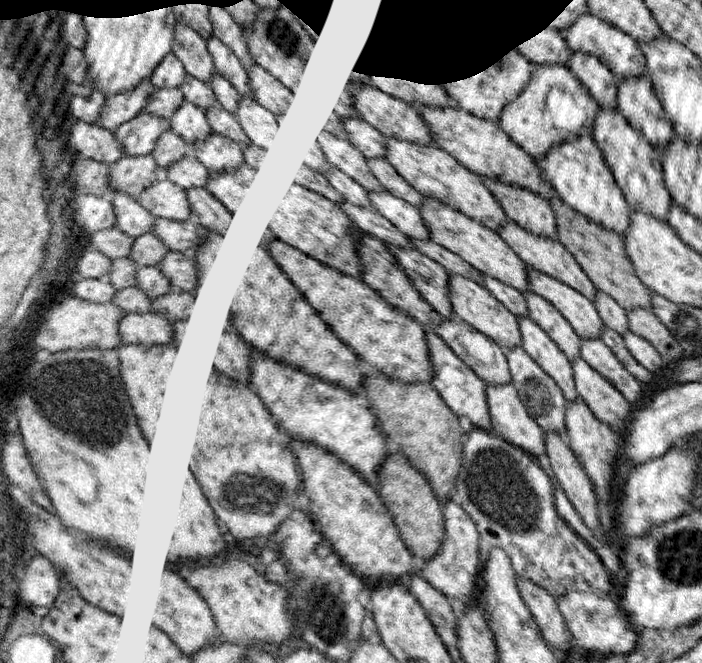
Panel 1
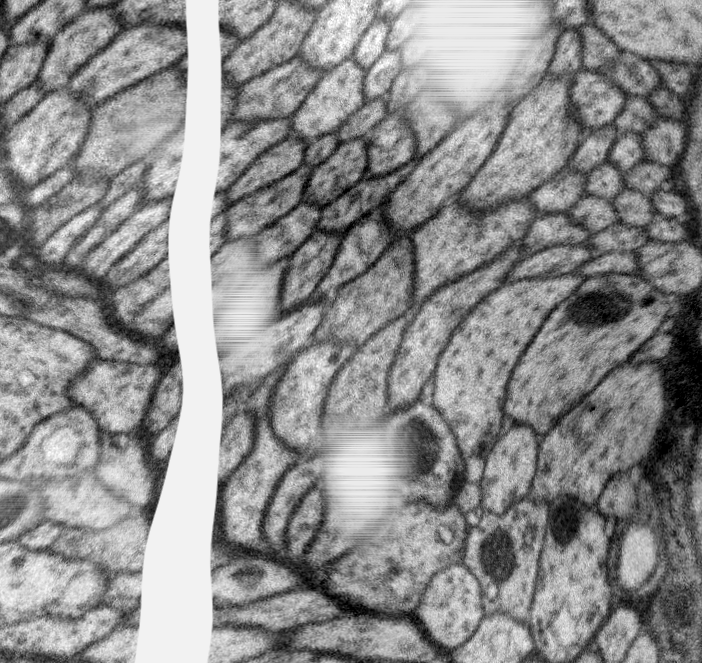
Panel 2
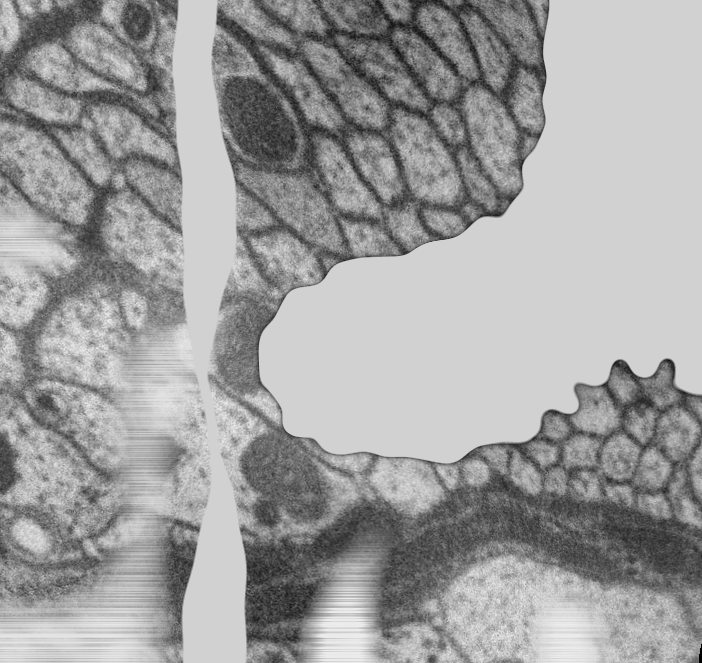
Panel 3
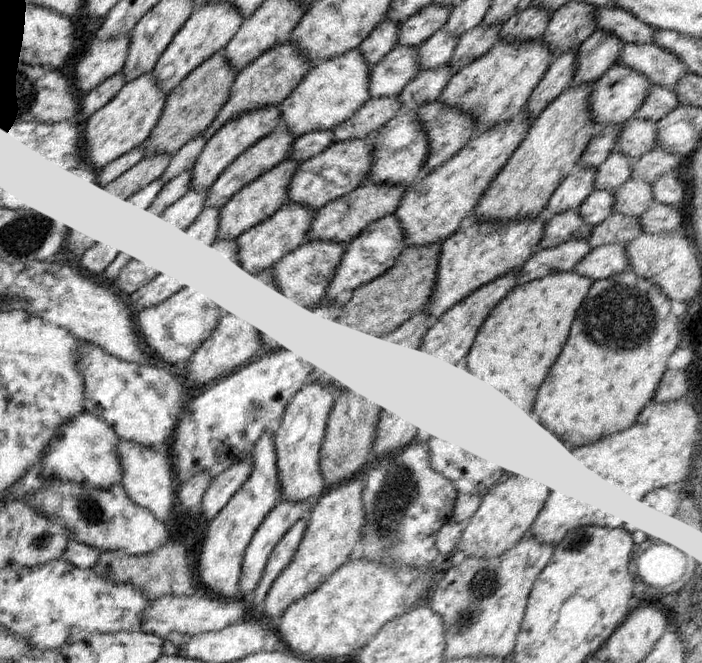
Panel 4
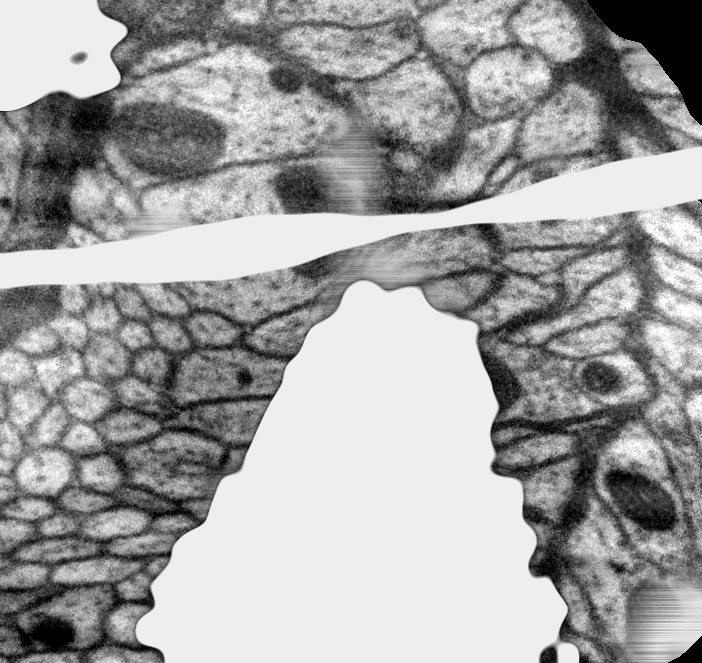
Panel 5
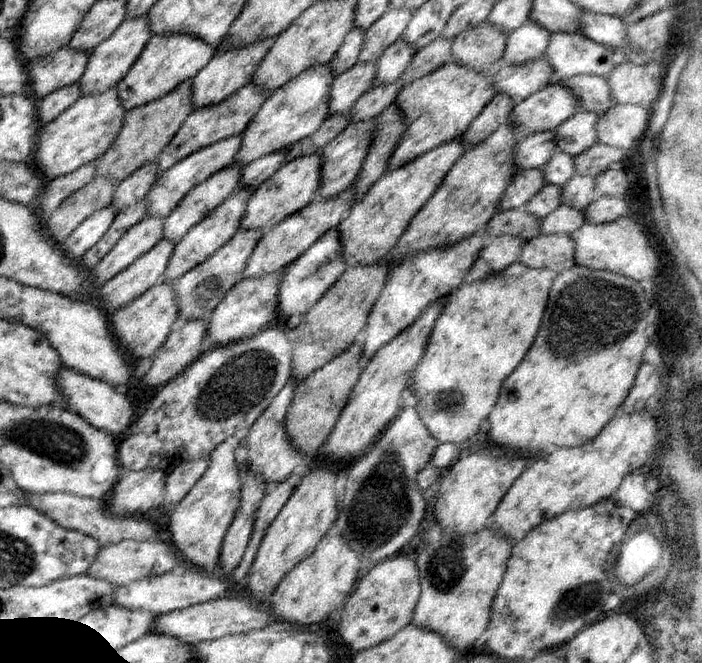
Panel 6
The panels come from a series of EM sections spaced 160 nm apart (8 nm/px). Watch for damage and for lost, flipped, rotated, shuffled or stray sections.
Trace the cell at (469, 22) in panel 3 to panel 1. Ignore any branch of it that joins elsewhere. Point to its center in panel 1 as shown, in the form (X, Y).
(551, 258)

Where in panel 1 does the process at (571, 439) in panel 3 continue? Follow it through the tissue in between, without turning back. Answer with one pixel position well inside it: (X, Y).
(133, 175)

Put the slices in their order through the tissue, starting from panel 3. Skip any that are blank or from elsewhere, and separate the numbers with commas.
3, 5, 1, 6, 4, 2

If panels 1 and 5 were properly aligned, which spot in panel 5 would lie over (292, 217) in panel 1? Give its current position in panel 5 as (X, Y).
(142, 458)

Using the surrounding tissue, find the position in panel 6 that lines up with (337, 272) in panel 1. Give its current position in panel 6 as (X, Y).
(393, 181)

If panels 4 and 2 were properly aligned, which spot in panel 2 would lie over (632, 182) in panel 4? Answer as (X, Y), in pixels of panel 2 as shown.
(615, 191)

